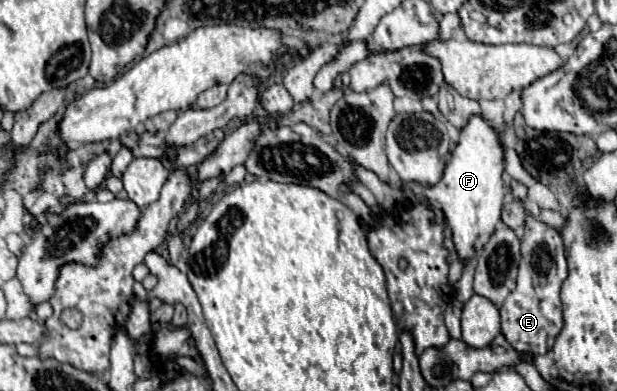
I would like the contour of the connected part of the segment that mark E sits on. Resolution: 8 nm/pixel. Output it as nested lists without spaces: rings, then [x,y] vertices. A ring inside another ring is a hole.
[[[527,215],[521,237],[521,263],[517,289],[501,307],[501,331],[517,351],[531,351],[535,357],[551,351],[555,337],[563,327],[561,285],[567,279],[567,261],[559,229],[545,225],[535,215]]]

